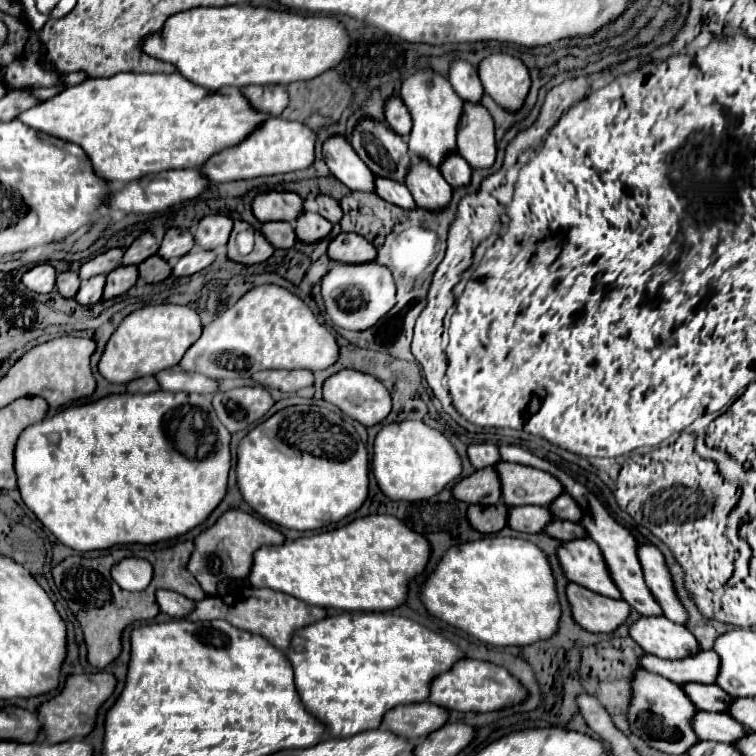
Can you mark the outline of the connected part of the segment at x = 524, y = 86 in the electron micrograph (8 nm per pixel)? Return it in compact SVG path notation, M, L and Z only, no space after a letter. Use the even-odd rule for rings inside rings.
M492 54L480 62L484 92L506 112L518 112L530 90L528 68L510 54Z

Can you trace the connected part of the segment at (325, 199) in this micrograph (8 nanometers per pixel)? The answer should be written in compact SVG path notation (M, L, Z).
M318 194L316 202L318 202L318 214L324 216L328 222L336 224L342 218L342 208L340 208L338 200L334 200L334 198L326 196L326 194Z

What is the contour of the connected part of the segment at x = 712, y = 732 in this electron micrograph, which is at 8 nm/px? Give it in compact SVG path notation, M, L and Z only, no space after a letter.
M696 712L692 726L702 740L714 740L724 744L732 744L732 740L740 740L740 736L748 732L732 716L716 714L716 712Z

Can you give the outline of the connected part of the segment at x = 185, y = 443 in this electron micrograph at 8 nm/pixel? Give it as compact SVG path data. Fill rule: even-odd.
M152 392L152 394L114 394L106 396L98 402L90 402L84 406L72 406L56 416L44 418L40 424L28 426L16 444L16 476L20 494L26 502L26 506L40 518L40 522L52 530L52 534L66 546L78 552L90 552L90 550L106 550L118 544L156 544L164 540L178 538L196 526L204 524L208 516L214 512L214 508L224 500L228 492L228 474L230 474L230 432L220 424L214 408L212 408L212 396L202 394L186 394L186 392Z

